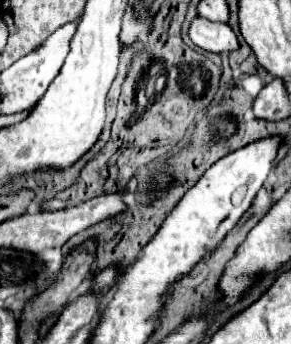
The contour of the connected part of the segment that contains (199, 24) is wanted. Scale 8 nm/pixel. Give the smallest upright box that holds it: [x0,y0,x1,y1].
[189,17,239,53]

